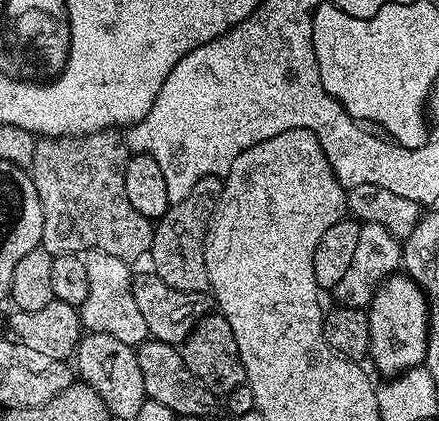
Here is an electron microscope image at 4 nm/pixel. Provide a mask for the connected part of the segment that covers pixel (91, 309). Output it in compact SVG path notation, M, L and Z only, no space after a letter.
M91 249L82 254L85 271L89 271L89 295L85 295L85 303L78 306L82 328L87 333L113 335L113 339L121 339L121 343L138 347L148 340L145 319L133 299L133 269L128 262L117 259L117 255L105 255L105 251Z

